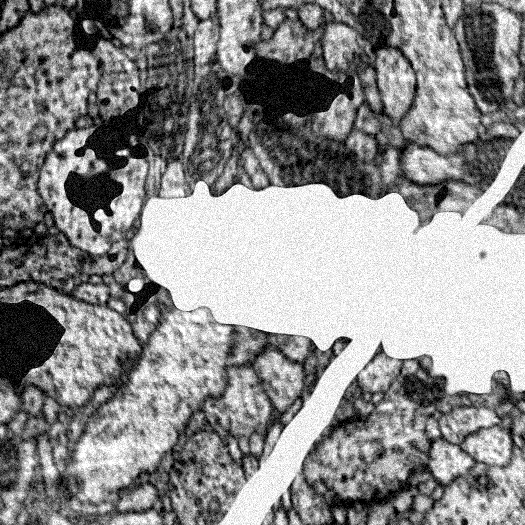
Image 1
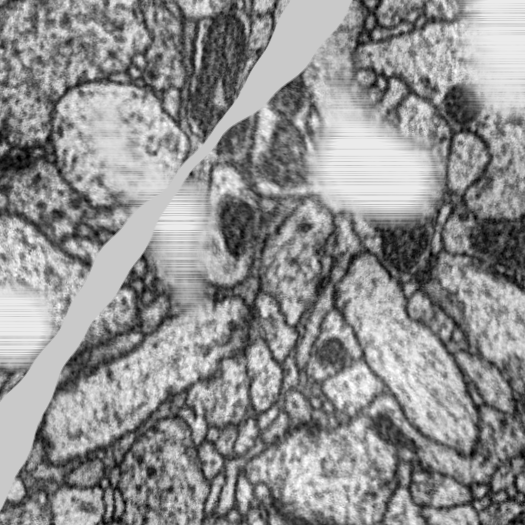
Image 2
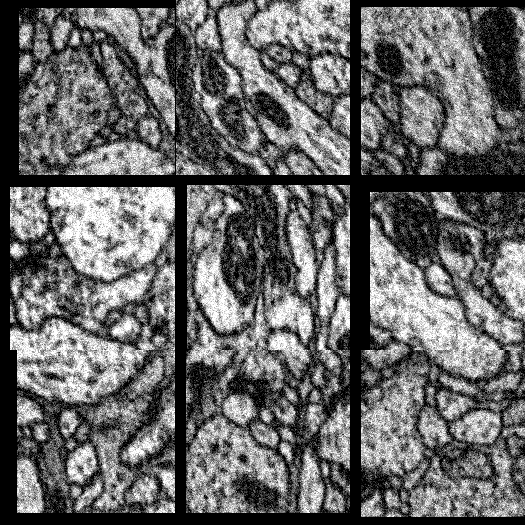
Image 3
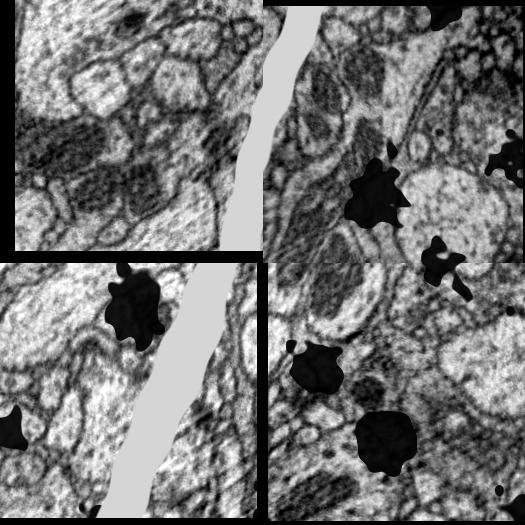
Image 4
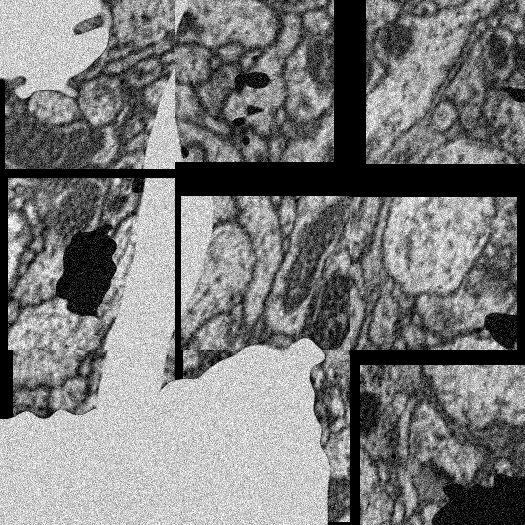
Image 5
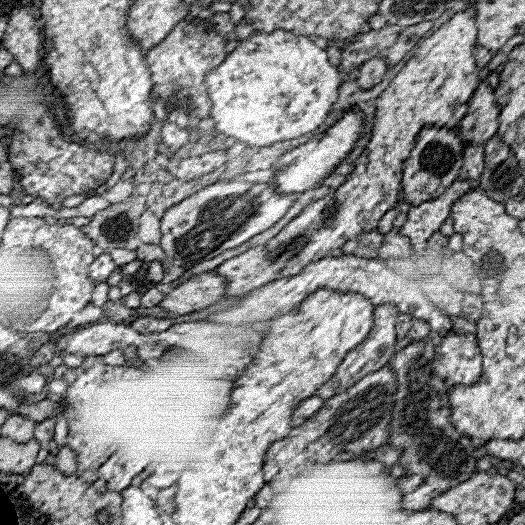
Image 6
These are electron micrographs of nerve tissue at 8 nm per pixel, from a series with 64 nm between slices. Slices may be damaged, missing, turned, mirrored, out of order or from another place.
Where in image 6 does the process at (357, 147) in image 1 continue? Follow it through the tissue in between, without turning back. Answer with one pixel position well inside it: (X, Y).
(403, 324)

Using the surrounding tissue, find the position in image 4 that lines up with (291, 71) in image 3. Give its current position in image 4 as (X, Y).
(236, 39)

